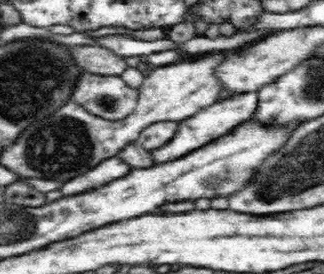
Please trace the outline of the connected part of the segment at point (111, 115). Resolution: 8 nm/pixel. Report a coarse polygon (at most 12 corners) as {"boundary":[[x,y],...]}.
{"boundary":[[81,73],[71,99],[91,115],[121,121],[139,89],[120,75]]}

